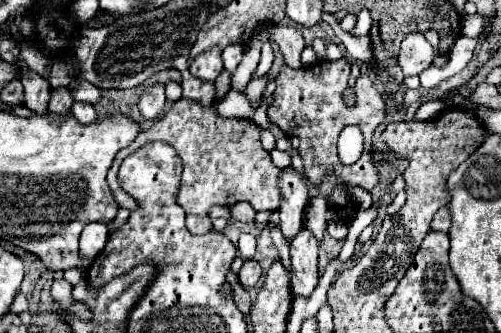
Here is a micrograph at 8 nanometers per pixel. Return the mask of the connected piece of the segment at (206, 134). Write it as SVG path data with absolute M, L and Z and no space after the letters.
M181 97L177 99L171 109L161 115L147 131L141 131L137 141L129 147L121 149L107 173L107 183L113 193L117 205L127 209L137 209L137 202L129 197L119 181L117 171L121 161L135 153L149 141L163 141L175 147L177 155L183 159L183 179L181 191L177 195L177 202L187 211L187 229L193 235L205 235L213 229L213 221L209 217L209 209L213 205L235 205L239 201L247 201L253 205L255 211L263 209L277 209L279 207L279 175L281 169L273 165L271 155L261 145L261 129L255 125L253 119L225 119L217 113L217 103L221 99L215 97L211 105L199 105L195 99Z

